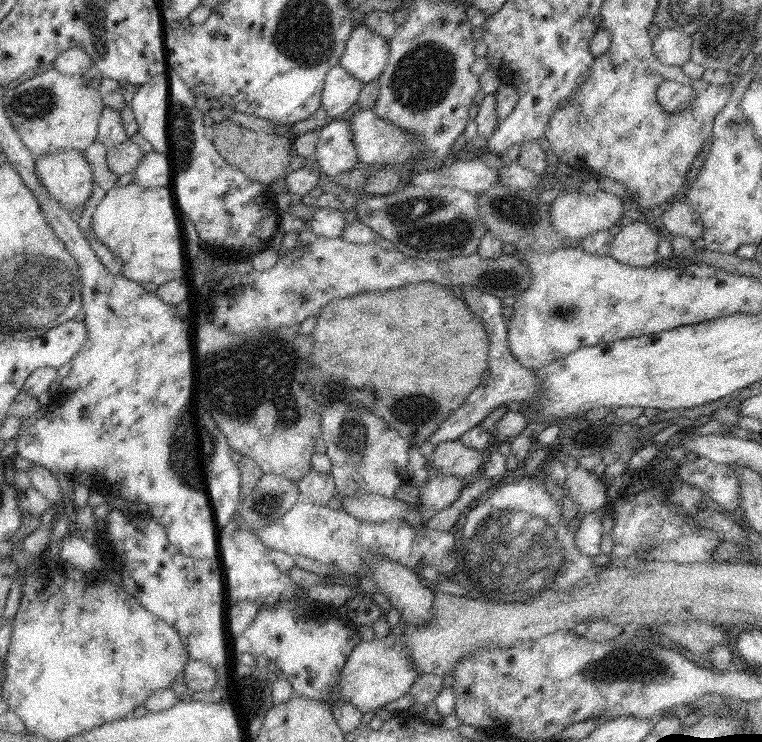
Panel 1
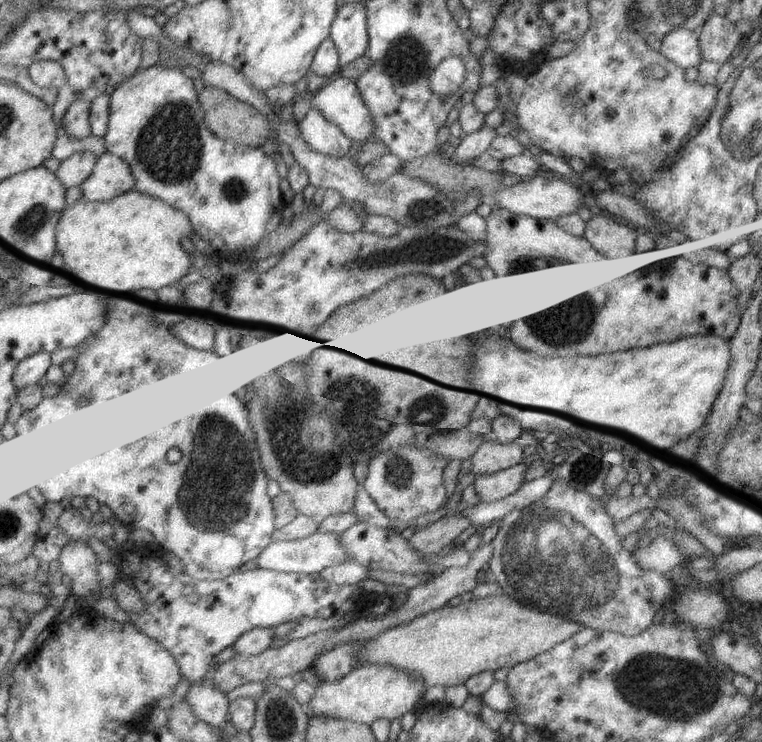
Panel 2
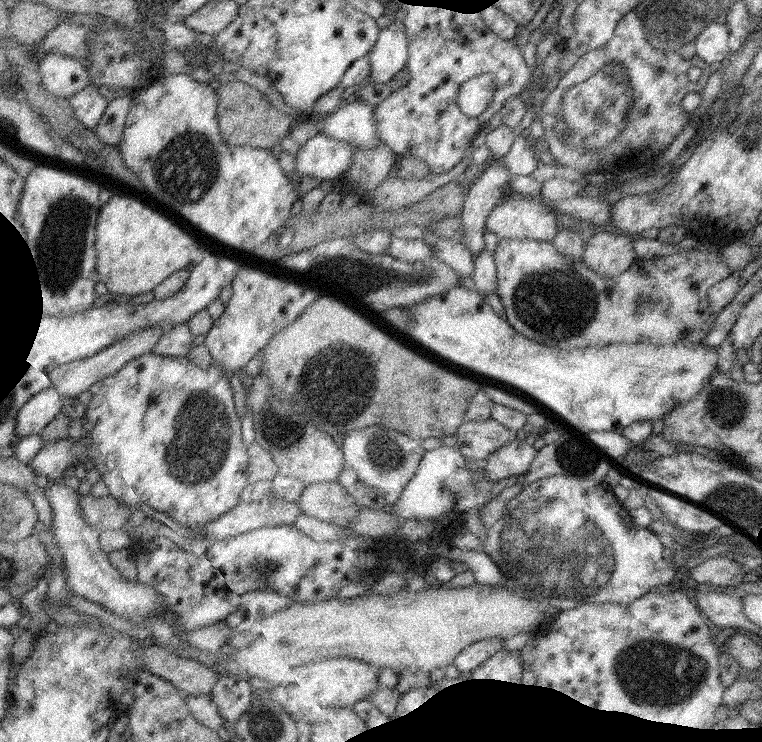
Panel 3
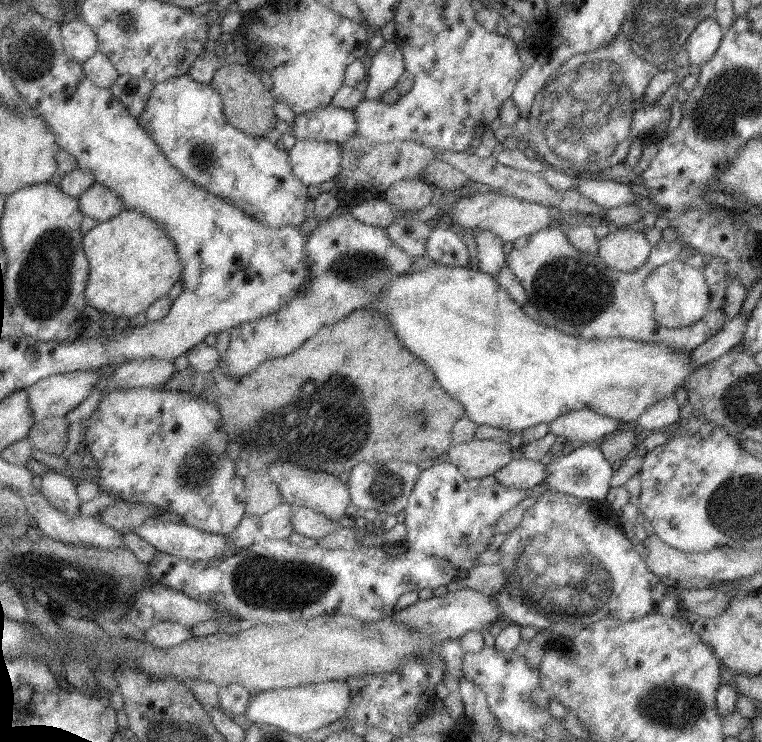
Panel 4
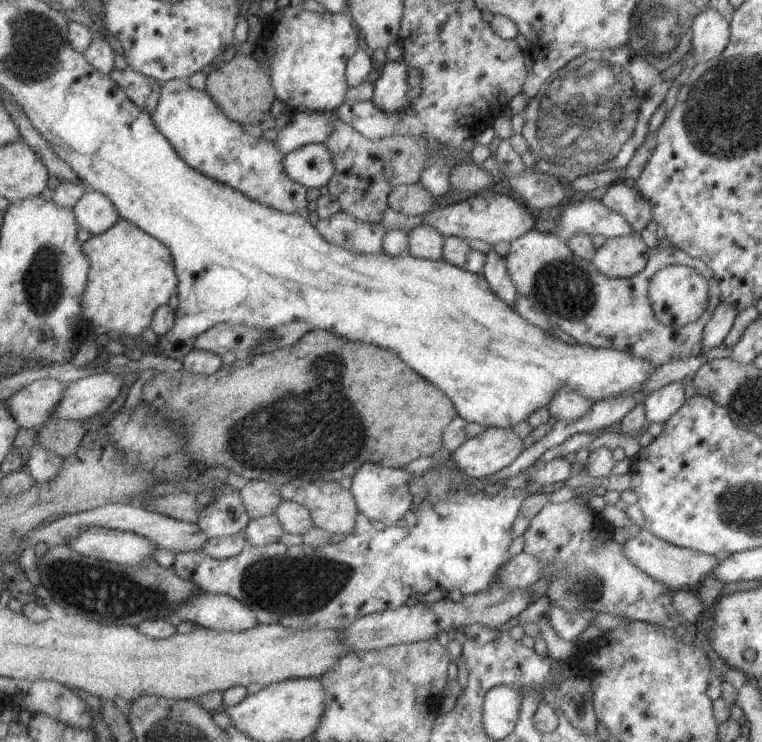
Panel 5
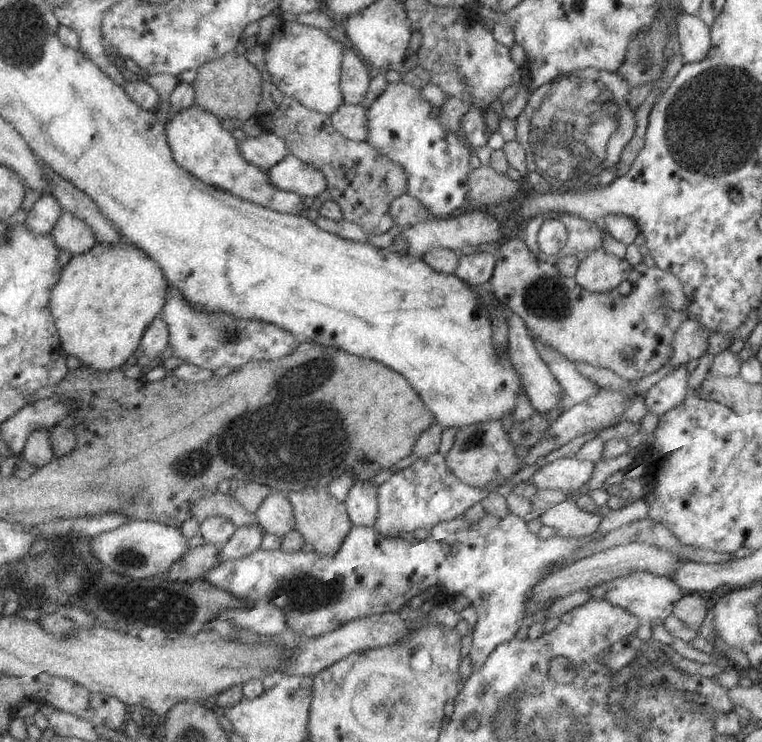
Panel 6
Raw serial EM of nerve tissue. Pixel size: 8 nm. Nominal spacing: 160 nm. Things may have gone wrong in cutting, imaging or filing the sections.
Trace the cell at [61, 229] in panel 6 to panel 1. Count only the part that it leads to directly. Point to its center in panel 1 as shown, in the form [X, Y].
[158, 170]

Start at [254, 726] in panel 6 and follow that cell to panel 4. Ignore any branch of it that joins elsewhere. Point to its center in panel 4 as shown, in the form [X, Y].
[300, 710]

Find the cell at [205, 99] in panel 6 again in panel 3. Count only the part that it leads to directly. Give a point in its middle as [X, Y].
[248, 120]

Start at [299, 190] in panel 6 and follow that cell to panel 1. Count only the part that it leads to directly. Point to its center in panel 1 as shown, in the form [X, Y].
[335, 156]

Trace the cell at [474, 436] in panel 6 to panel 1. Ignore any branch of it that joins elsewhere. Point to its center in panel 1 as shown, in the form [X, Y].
[453, 460]

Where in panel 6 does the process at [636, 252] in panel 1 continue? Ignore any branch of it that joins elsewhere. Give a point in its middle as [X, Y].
[599, 272]

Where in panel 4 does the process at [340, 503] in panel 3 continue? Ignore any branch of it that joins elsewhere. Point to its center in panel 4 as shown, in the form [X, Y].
[305, 521]

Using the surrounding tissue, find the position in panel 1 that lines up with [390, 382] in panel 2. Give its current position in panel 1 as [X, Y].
[372, 375]

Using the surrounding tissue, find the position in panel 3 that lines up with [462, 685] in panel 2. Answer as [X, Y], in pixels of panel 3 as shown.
[453, 667]

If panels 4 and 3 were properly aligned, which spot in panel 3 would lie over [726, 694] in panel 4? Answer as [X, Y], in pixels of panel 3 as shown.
[728, 666]

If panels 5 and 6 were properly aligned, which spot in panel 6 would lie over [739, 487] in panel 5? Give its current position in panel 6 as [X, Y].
[757, 486]

